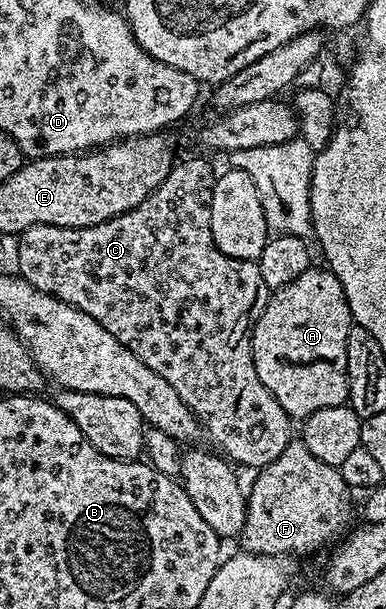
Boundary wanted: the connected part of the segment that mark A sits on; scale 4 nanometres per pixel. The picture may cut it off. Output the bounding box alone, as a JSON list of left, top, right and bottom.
[251,268,353,420]

